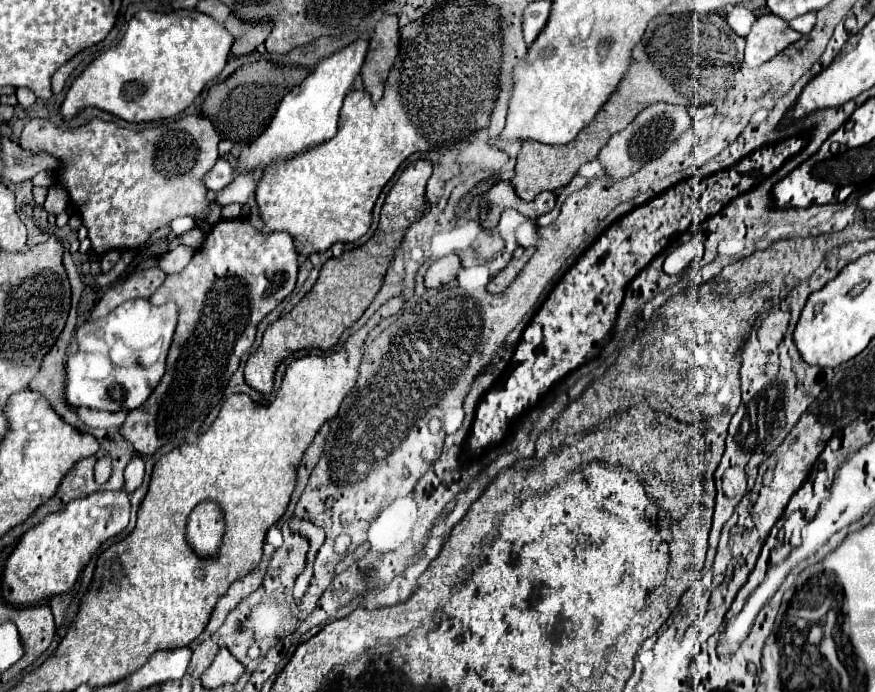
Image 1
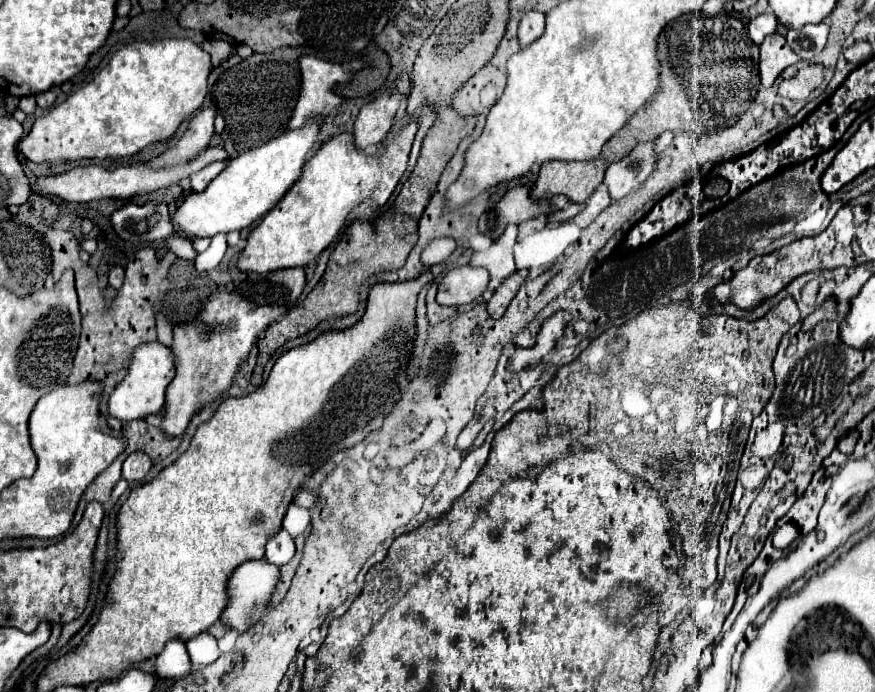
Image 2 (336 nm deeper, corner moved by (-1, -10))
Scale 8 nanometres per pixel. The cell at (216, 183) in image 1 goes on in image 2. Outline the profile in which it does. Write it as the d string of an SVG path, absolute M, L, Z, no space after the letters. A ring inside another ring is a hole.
M213 162L213 164L205 166L203 170L199 170L197 174L191 174L189 180L193 184L193 192L203 192L207 188L207 184L223 172L223 168L225 168L225 162Z

